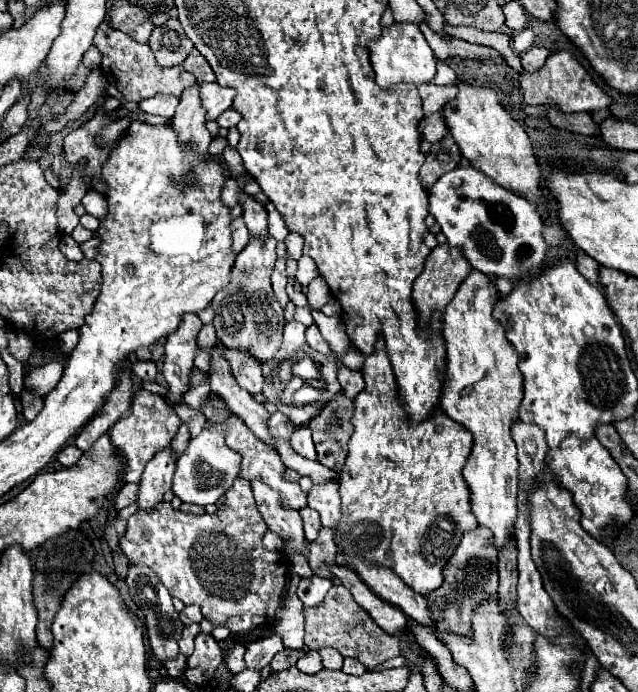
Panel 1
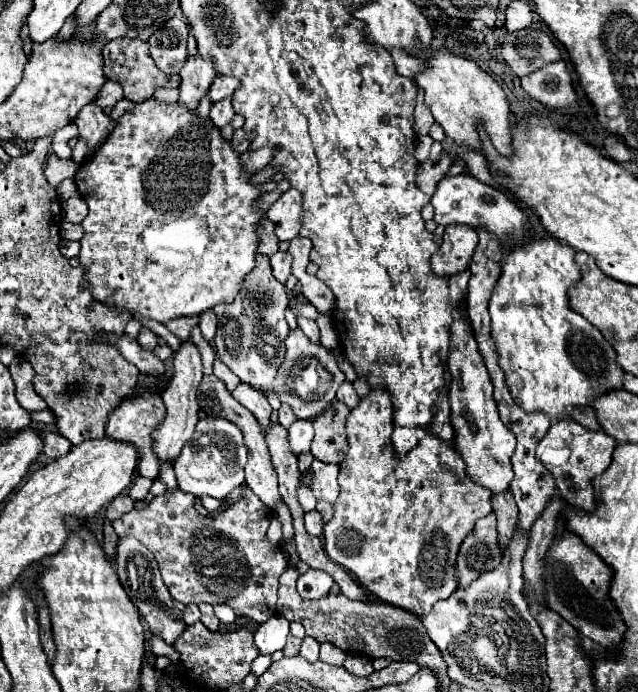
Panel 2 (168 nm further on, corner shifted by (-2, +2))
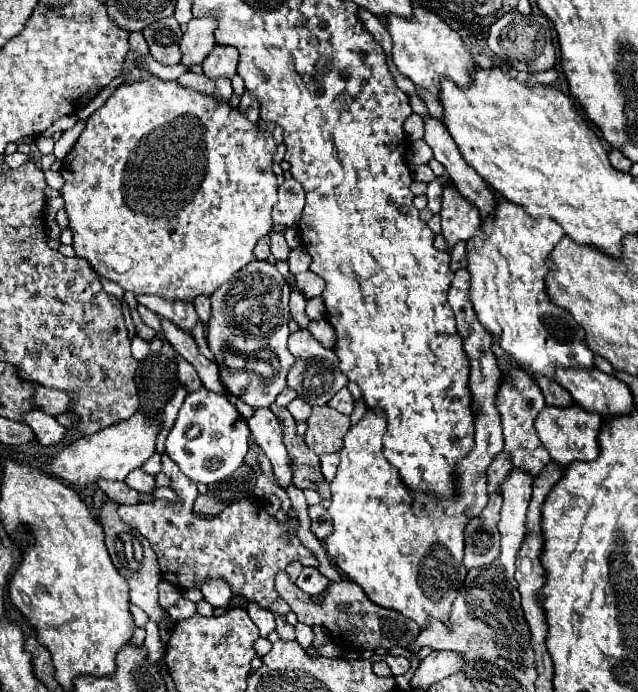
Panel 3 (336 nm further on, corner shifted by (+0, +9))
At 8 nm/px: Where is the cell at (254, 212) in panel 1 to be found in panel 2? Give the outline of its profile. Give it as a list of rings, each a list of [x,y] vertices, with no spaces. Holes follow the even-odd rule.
[[[264,219],[264,221],[262,221],[262,229],[260,229],[258,253],[270,257],[270,255],[274,255],[276,251],[278,251],[278,237],[274,235],[274,225]]]

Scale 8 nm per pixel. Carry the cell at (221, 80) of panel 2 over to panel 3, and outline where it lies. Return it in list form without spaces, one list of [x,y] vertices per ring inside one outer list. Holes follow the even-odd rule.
[[[214,46],[214,50],[206,56],[204,64],[204,74],[212,80],[218,78],[234,78],[238,70],[238,52],[236,48],[224,48],[224,46]]]

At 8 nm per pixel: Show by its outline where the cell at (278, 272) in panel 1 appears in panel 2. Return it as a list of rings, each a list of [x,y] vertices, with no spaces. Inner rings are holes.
[[[274,253],[270,257],[272,261],[272,271],[274,271],[274,277],[280,281],[280,283],[286,283],[288,275],[290,275],[290,267],[292,267],[292,255],[290,253]]]

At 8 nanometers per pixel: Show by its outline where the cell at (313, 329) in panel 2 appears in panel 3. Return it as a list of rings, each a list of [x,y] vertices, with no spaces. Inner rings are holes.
[[[294,290],[290,294],[290,314],[298,322],[300,328],[306,328],[310,324],[310,318],[308,318],[308,314],[306,314],[304,308],[306,308],[306,298],[298,290]]]

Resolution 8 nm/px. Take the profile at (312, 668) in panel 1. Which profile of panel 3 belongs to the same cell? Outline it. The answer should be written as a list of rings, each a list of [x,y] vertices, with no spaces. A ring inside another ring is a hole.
[[[296,624],[296,642],[302,646],[302,648],[310,648],[312,646],[312,628],[310,626],[304,626],[304,624]]]

